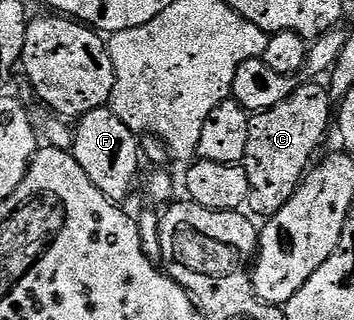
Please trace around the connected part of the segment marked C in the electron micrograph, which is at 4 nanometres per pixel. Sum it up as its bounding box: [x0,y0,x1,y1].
[249,85,332,216]

